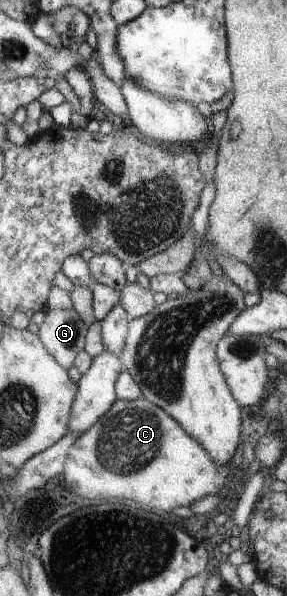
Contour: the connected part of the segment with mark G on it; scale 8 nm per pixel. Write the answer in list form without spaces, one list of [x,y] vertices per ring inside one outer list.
[[[70,310],[45,311],[44,323],[39,327],[38,337],[45,347],[67,370],[74,365],[76,355],[85,349],[87,329],[79,313]]]

